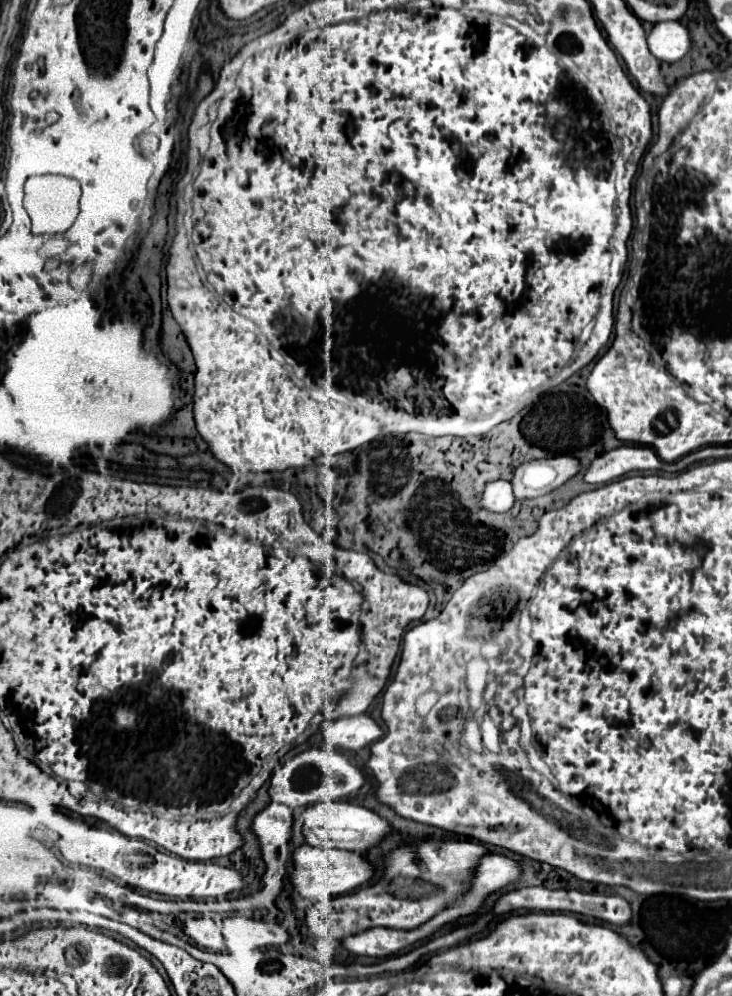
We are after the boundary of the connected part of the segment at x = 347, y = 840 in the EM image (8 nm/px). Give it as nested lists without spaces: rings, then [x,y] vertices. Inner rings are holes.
[[[328,801],[306,807],[300,813],[300,831],[306,845],[312,847],[330,847],[330,849],[350,849],[350,851],[368,851],[376,845],[386,833],[390,833],[386,819],[374,815],[370,809],[352,805],[348,801]],[[330,807],[330,811],[328,811]],[[344,813],[344,815],[342,815]]]

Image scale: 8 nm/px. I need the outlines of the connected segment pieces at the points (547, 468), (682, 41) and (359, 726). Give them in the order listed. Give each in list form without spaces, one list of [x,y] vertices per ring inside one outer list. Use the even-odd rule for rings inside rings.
[[[562,455],[522,463],[520,467],[516,467],[510,483],[516,499],[534,499],[558,489],[576,473],[578,473],[578,461],[574,457]]]
[[[678,21],[654,23],[652,31],[646,35],[648,51],[666,63],[680,61],[690,51],[690,35],[684,25]]]
[[[350,715],[336,721],[322,721],[320,735],[324,739],[330,737],[330,741],[340,749],[360,751],[362,747],[368,747],[372,741],[380,739],[382,729],[368,715]]]

